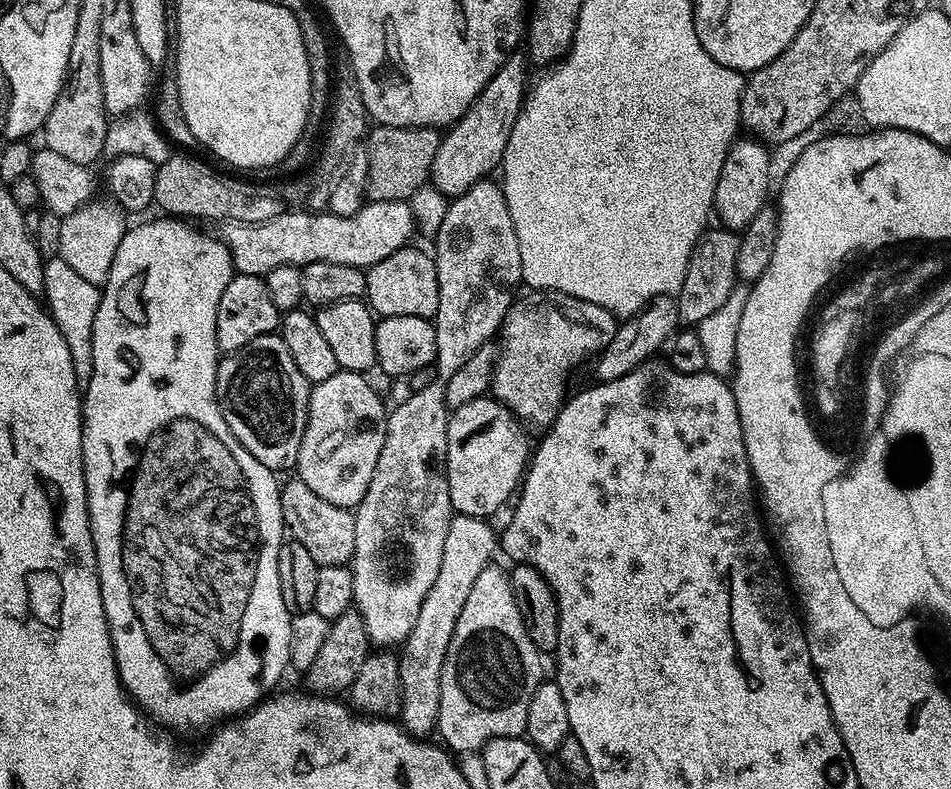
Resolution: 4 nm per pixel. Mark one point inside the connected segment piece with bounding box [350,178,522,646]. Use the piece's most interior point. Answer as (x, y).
(401, 525)

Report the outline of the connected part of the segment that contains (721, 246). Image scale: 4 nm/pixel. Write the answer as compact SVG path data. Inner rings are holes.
M723 226L709 227L696 239L696 245L690 254L690 262L686 266L686 278L682 278L680 291L674 296L681 325L698 325L702 318L710 318L714 310L726 306L730 294L738 283L736 263L739 245L739 235Z

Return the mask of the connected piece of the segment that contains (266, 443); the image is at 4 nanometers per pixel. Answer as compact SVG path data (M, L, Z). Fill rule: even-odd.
M280 334L254 338L254 342L242 346L242 350L227 353L216 366L216 401L222 410L222 418L226 418L226 426L230 426L230 434L234 434L234 438L238 438L238 442L242 442L242 446L246 446L246 450L250 454L254 454L254 458L258 458L258 462L262 462L262 466L266 466L271 472L277 474L283 473L283 468L288 468L288 470L295 469L298 450L302 446L302 434L306 430L308 401L306 399L305 389L300 389L299 384L302 384L301 374L295 368L294 358L291 357L290 350L287 349L286 342L283 341Z

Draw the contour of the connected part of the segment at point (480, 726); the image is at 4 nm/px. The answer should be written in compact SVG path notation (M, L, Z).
M496 567L482 570L482 574L478 574L475 579L466 597L466 604L462 606L462 614L458 614L454 638L450 638L450 650L442 666L436 728L438 736L440 732L441 738L445 740L443 743L456 754L483 749L485 742L494 738L524 736L530 698L534 698L534 690L538 690L546 676L544 664L540 661L542 653L534 646L534 642L530 642L530 634L518 610L518 602L514 602L514 590L508 581L509 573Z

